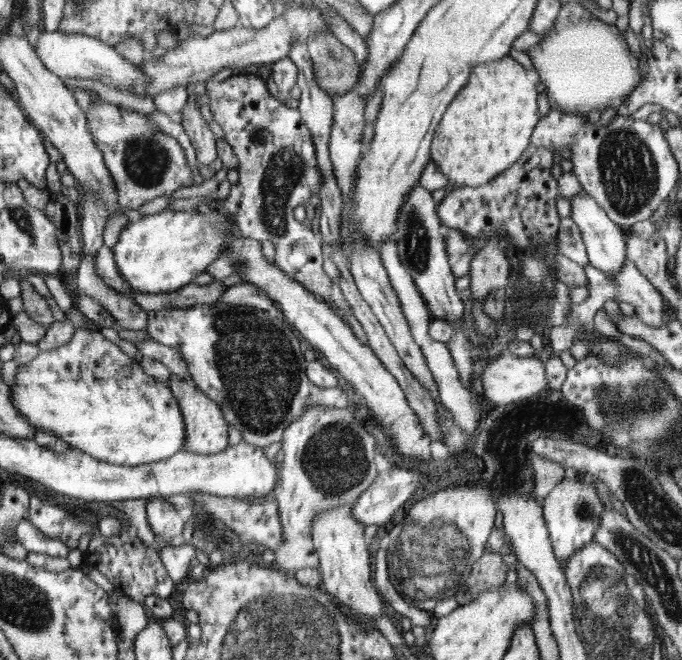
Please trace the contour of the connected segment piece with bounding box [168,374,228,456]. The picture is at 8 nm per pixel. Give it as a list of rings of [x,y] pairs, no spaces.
[[[170,374],[169,387],[181,407],[182,416],[185,418],[186,453],[196,456],[206,456],[222,453],[228,446],[228,424],[222,416],[222,408],[218,408],[217,401],[210,400],[192,380],[186,380],[180,375]]]

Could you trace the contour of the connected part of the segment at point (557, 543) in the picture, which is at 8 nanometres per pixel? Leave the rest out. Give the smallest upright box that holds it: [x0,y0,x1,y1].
[542,473,606,569]

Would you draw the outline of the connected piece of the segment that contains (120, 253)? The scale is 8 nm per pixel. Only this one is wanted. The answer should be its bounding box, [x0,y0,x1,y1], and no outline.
[111,210,234,294]

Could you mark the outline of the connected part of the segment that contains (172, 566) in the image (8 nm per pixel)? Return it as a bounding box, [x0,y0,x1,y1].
[159,544,196,584]

